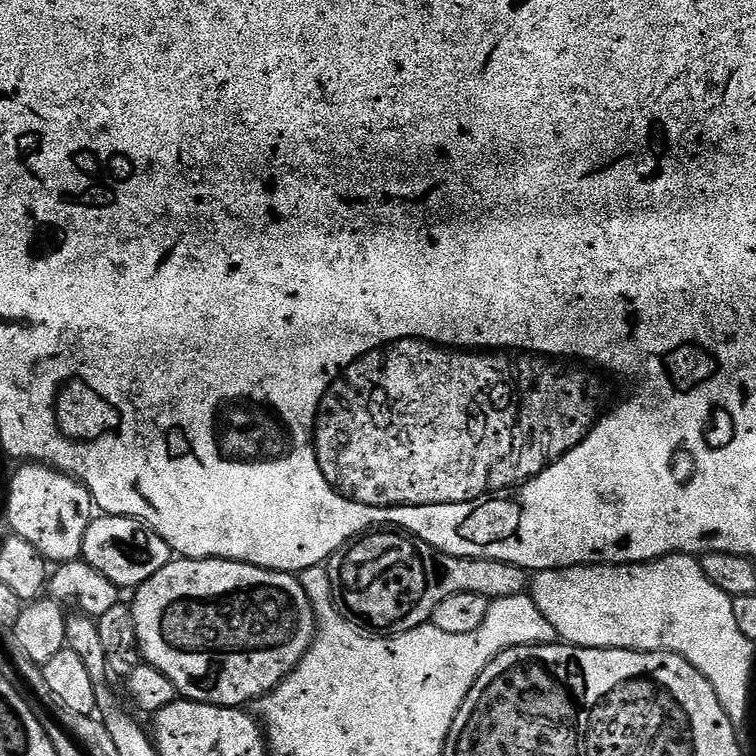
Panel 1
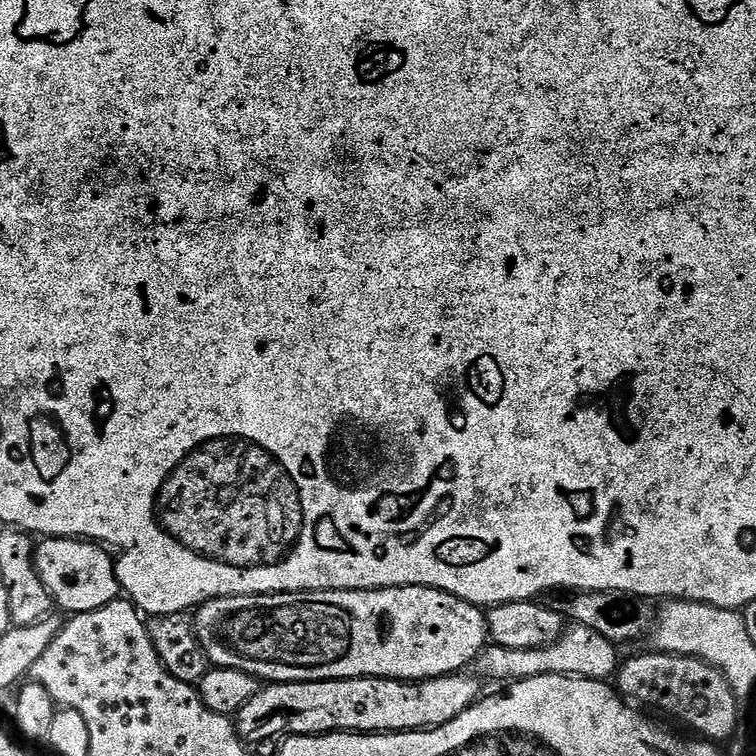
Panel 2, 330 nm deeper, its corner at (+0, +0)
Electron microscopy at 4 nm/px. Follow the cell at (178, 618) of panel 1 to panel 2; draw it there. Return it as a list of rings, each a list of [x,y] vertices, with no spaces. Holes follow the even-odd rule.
[[[402,586],[401,588],[371,588],[370,590],[334,590],[333,592],[267,592],[261,596],[219,596],[213,600],[206,600],[199,605],[194,612],[194,627],[196,635],[200,637],[200,643],[204,646],[204,653],[208,655],[209,661],[218,668],[233,668],[234,670],[242,670],[248,672],[251,676],[255,676],[264,682],[275,682],[278,684],[289,684],[290,682],[306,682],[307,680],[353,680],[354,678],[362,678],[370,676],[378,680],[407,680],[415,682],[418,680],[433,680],[439,676],[450,676],[460,674],[465,671],[464,668],[468,663],[475,661],[480,653],[484,651],[489,643],[488,634],[488,617],[477,605],[466,602],[462,598],[458,598],[449,592],[443,592],[437,588],[427,588],[426,586]]]

